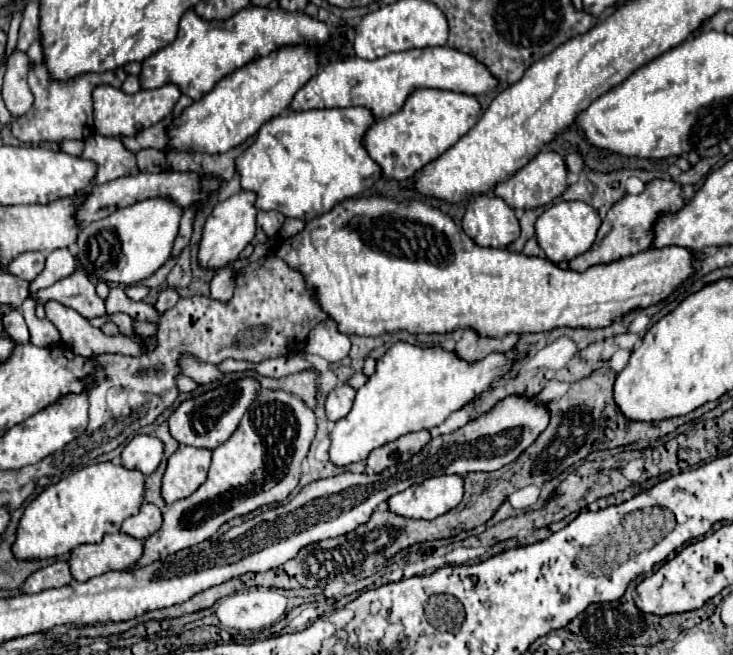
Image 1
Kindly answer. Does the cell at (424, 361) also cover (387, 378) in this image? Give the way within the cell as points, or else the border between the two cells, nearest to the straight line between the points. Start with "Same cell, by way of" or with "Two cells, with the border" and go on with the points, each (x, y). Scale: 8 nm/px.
Same cell, by way of (405, 374)

